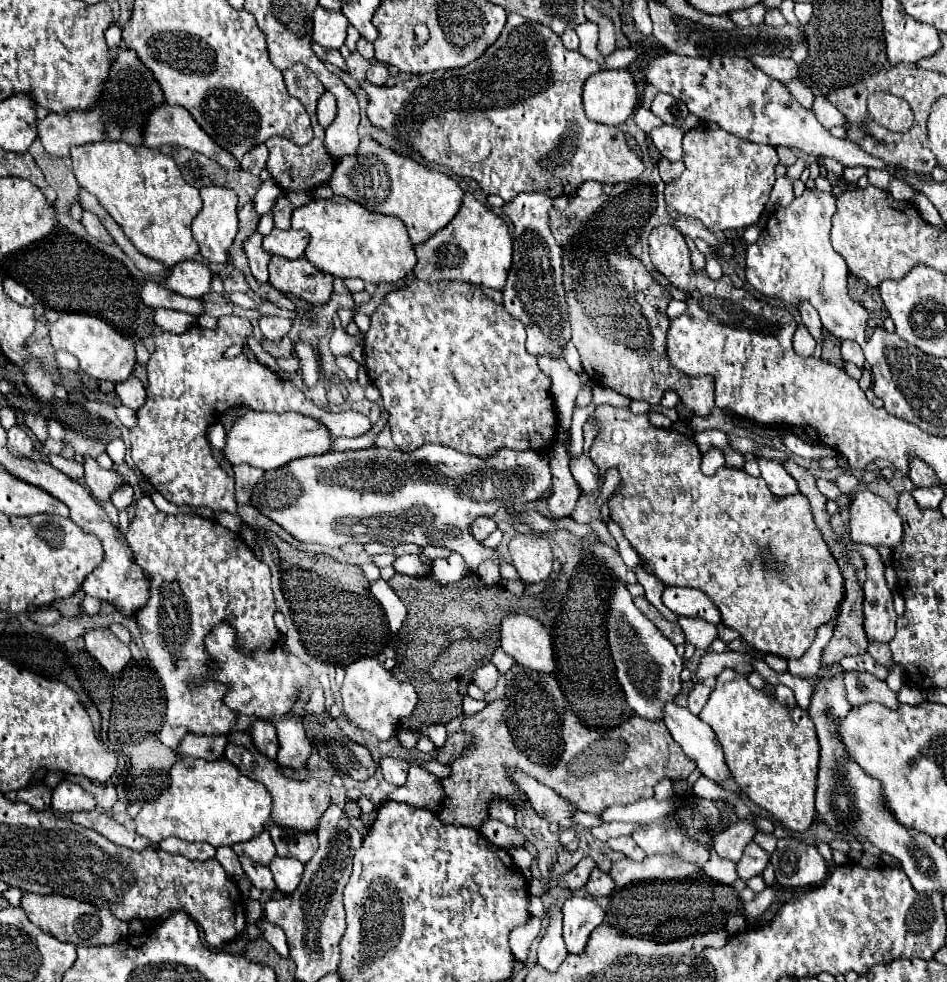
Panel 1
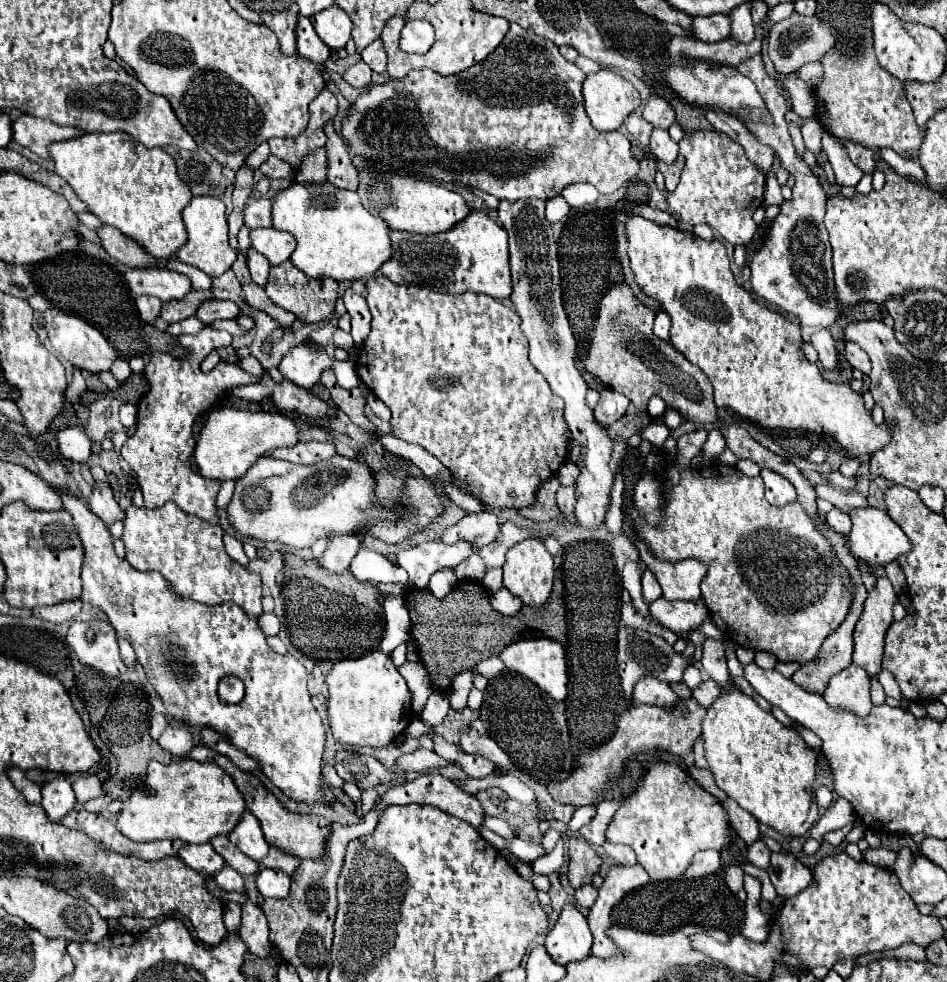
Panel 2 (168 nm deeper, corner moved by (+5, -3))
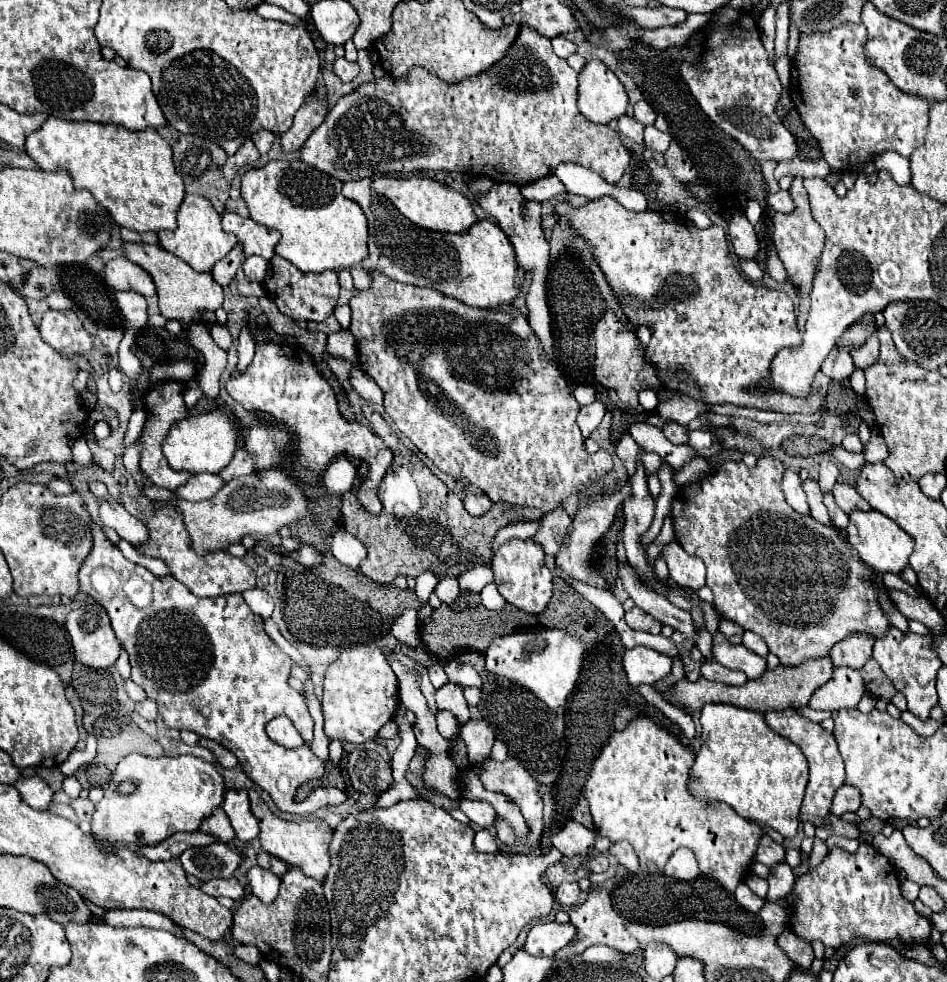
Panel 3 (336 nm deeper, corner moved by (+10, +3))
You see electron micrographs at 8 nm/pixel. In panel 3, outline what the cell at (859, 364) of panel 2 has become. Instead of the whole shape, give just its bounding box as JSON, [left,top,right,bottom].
[851,335,879,369]

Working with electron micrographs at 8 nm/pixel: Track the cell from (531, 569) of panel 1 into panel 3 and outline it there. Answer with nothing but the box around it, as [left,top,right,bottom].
[493,539,553,613]

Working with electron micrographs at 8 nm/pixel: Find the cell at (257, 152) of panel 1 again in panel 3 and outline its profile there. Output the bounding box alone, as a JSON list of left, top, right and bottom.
[253,131,275,155]

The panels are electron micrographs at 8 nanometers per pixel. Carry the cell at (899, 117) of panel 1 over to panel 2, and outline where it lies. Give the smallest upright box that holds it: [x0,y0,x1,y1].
[814,47,924,159]

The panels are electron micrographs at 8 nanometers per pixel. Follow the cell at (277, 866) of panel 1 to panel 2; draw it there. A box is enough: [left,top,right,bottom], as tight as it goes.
[256,869,290,899]

